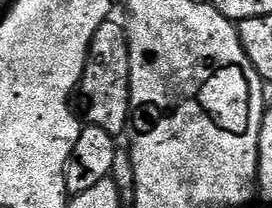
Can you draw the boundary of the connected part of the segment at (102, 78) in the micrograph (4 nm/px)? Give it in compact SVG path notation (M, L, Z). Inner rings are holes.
M109 19L94 31L94 39L88 48L88 61L80 76L78 101L83 120L101 128L111 137L119 138L127 130L130 107L130 67L128 66L128 39L126 29L116 19Z

